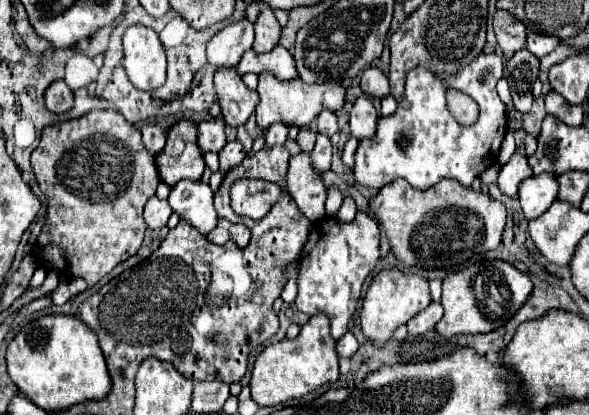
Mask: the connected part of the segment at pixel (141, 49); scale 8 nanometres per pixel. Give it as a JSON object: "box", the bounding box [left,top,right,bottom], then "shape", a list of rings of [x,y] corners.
{"box":[123,25,165,89],"shape":[[[131,25],[123,35],[123,67],[137,89],[157,89],[165,83],[165,49],[157,33],[143,25]]]}

